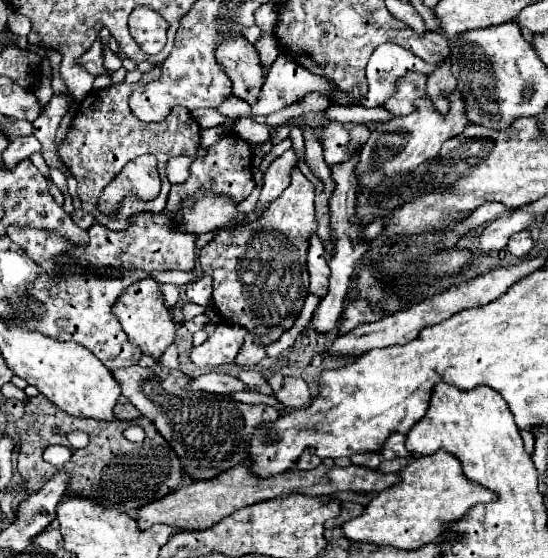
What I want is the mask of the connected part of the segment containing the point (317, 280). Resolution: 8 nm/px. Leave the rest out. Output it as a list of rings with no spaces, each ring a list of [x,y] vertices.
[[[316,233],[310,235],[306,267],[308,267],[308,273],[310,273],[310,293],[314,293],[318,297],[324,297],[328,293],[330,267],[328,267],[326,259],[324,259],[324,245],[318,239]]]

